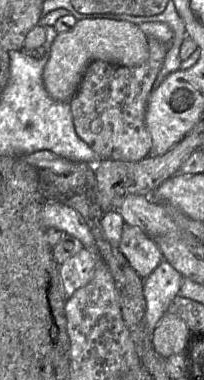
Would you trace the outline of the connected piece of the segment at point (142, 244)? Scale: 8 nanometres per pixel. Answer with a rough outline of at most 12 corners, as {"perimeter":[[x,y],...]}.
{"perimeter":[[124,225],[118,248],[142,279],[163,261],[155,240]]}

